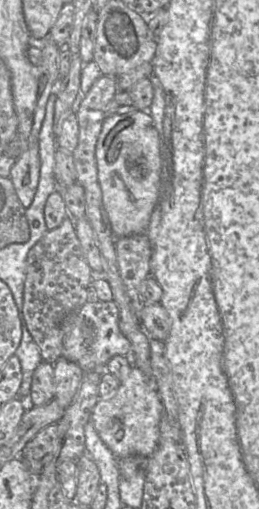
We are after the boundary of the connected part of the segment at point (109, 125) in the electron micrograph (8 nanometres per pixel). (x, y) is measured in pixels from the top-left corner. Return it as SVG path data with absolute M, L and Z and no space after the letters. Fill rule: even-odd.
M147 110L123 115L106 116L96 144L98 180L103 195L103 206L108 214L116 239L146 233L151 216L159 203L162 189L167 185L168 163L165 161L165 143Z

